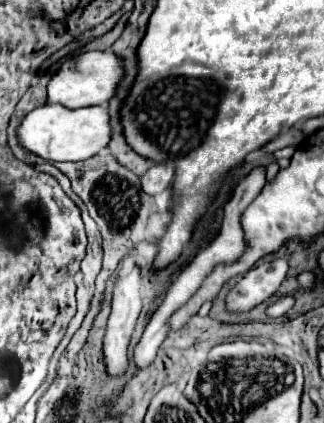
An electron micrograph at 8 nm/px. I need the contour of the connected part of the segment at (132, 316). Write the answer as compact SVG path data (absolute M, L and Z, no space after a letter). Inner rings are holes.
M134 268L134 272L126 278L120 278L114 288L112 314L108 318L108 330L102 348L102 360L110 376L124 376L128 372L128 346L140 310L140 270Z

